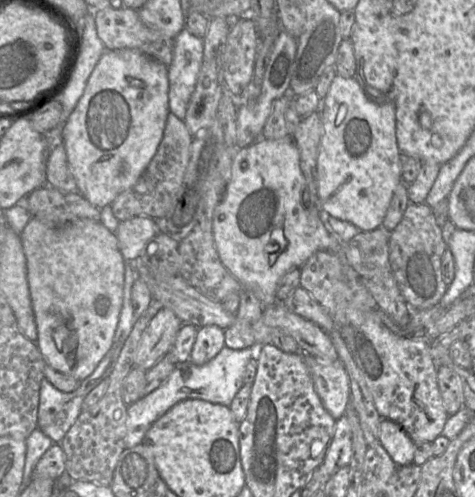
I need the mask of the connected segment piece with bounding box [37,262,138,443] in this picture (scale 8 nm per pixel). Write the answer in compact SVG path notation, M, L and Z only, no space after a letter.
M126 262L125 267L125 277L124 277L124 295L123 295L123 304L119 317L119 322L117 329L115 331L113 337L113 343L99 362L96 369L93 371L91 375L87 378L83 379L76 390L72 392L62 392L56 389L51 383L43 378L40 385L39 390L39 405L38 405L38 417L37 417L37 427L40 429L46 436L52 439L55 443L60 443L68 430L74 424L78 416L82 411L82 403L87 394L96 387L101 381L108 378L110 373L112 372L117 358L120 354L120 351L123 347L125 340L130 335L133 326L136 322L136 317L134 315L134 310L131 301L131 289L133 283L137 279L137 271L136 271L136 262Z

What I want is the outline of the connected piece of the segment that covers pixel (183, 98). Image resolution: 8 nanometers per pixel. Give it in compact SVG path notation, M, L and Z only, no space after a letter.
M187 27L174 39L173 59L168 66L169 112L184 120L204 55L204 41L192 35Z

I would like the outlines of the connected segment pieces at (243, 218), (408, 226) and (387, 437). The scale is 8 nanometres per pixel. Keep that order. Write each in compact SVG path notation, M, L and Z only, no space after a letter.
M286 137L278 140L268 140L260 138L255 143L245 148L238 148L235 150L235 156L232 160L231 178L228 183L226 193L222 201L217 205L213 215L213 236L215 246L220 257L221 262L235 277L244 288L251 291L262 303L263 307L269 307L275 304L276 290L280 279L292 269L300 269L303 264L317 251L328 252L341 252L342 242L332 232L327 224L327 217L330 217L327 213L322 213L320 209L316 207L305 207L303 204L303 191L305 188L305 178L300 168L300 153L292 137Z
M409 203L402 220L389 234L389 259L398 288L412 311L438 305L446 293L442 279L442 256L447 244L442 229L436 223L433 209L426 203Z
M381 420L379 442L396 464L402 466L414 463L415 442L395 422Z

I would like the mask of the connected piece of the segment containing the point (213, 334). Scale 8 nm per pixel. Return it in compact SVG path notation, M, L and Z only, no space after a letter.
M211 325L198 328L190 359L194 365L202 366L212 360L225 346L224 330Z

